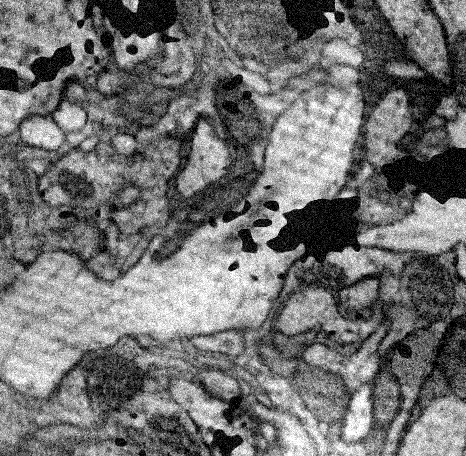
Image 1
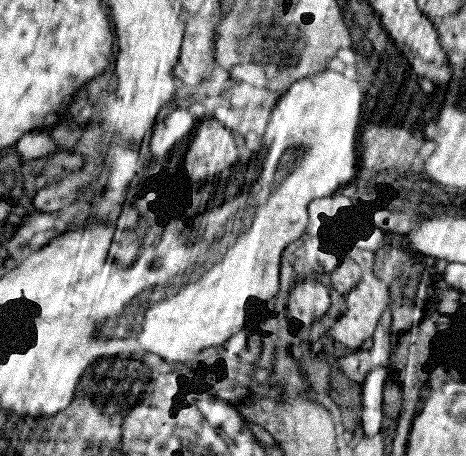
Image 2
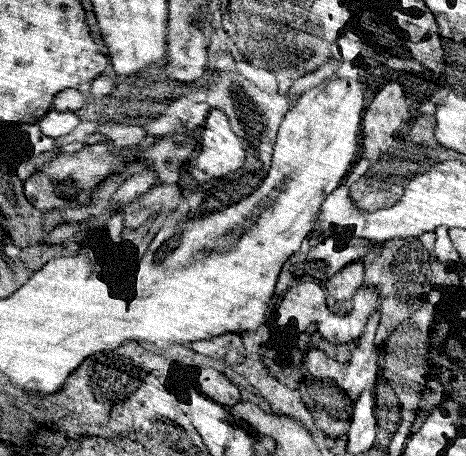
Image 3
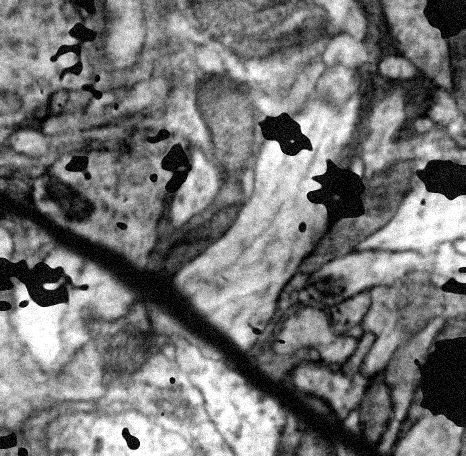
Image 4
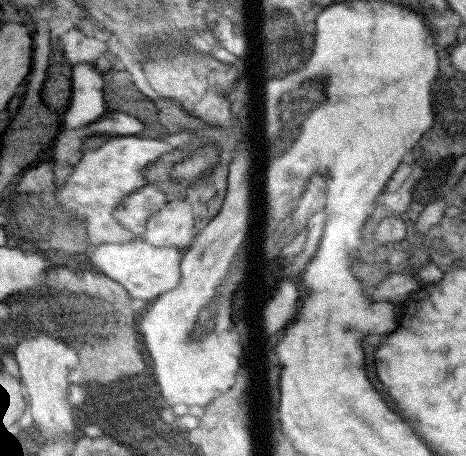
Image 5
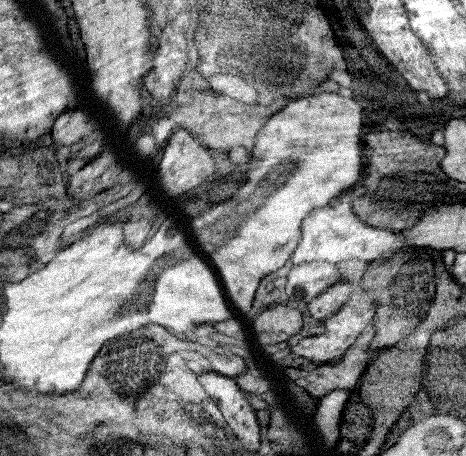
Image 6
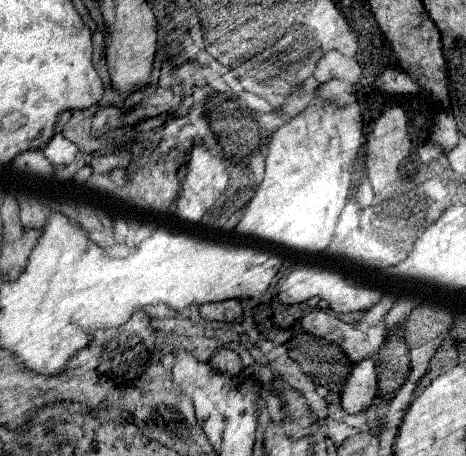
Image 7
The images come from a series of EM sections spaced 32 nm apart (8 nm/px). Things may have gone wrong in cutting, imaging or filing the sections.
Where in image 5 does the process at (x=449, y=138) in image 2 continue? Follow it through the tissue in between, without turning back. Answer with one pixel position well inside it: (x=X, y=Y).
(x=43, y=366)

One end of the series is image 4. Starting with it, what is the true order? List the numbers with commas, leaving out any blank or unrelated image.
4, 7, 1, 3, 6, 2, 5

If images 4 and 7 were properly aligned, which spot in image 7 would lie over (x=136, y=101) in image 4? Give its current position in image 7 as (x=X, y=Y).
(x=139, y=115)

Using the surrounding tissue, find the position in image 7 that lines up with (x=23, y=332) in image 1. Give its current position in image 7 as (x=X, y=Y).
(x=37, y=317)

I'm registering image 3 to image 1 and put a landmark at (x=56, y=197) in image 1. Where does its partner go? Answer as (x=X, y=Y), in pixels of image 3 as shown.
(x=46, y=201)

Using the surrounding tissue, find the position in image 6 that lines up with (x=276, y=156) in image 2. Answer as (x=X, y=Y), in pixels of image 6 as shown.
(x=269, y=166)

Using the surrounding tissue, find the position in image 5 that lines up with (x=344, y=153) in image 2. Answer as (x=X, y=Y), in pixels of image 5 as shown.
(x=157, y=342)

